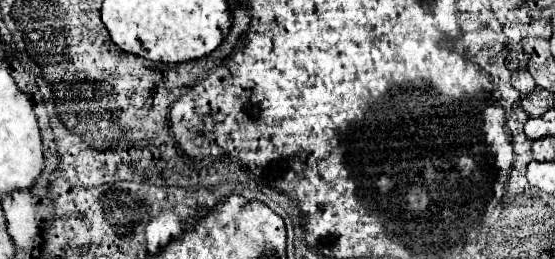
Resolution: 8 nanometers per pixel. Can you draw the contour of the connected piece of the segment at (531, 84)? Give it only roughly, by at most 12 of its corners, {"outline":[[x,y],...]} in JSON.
{"outline":[[529,72],[513,76],[513,86],[527,94],[535,90],[535,80]]}

